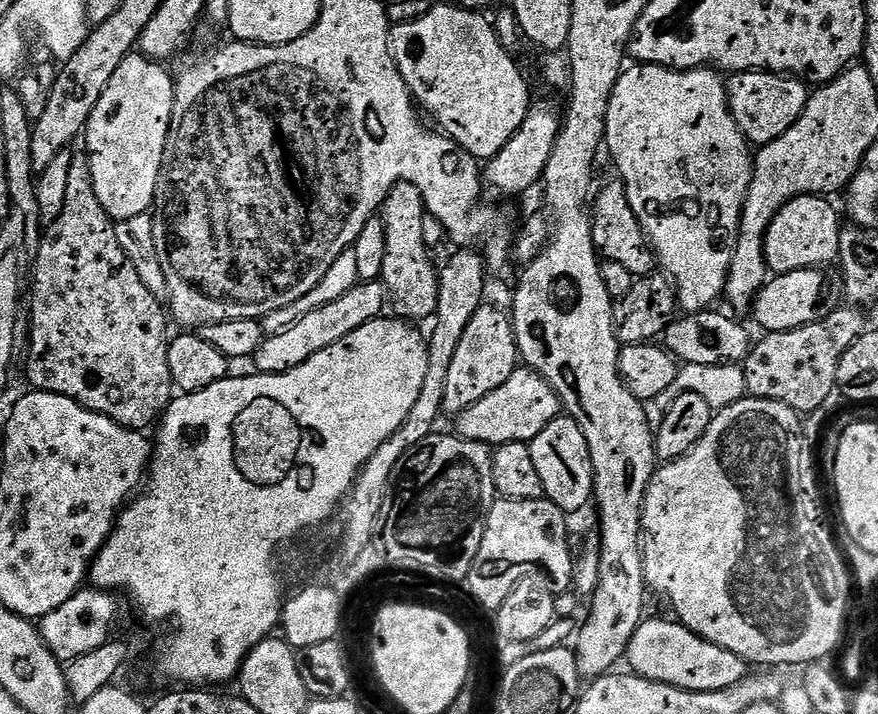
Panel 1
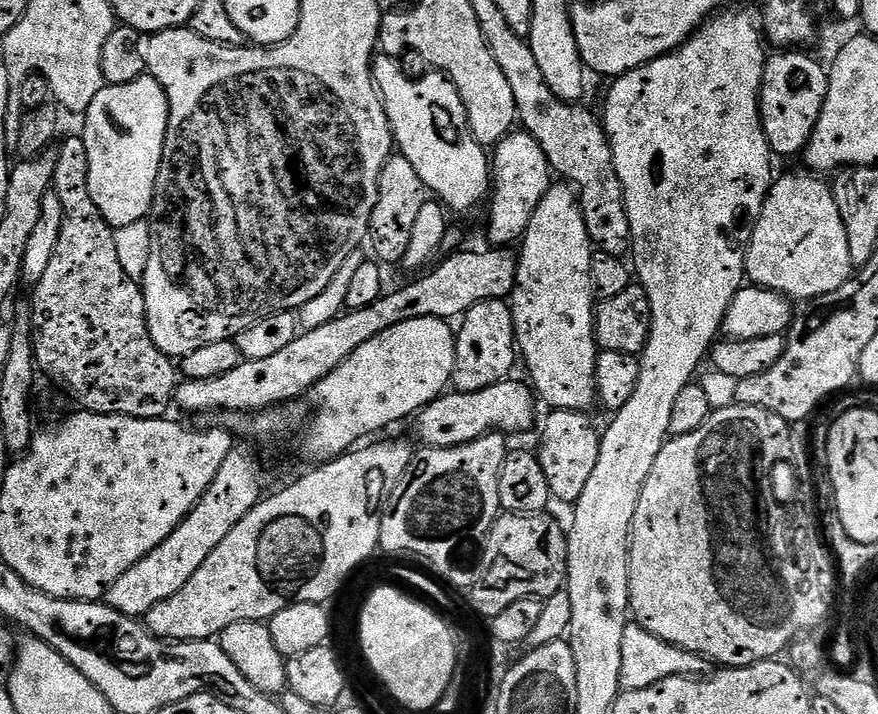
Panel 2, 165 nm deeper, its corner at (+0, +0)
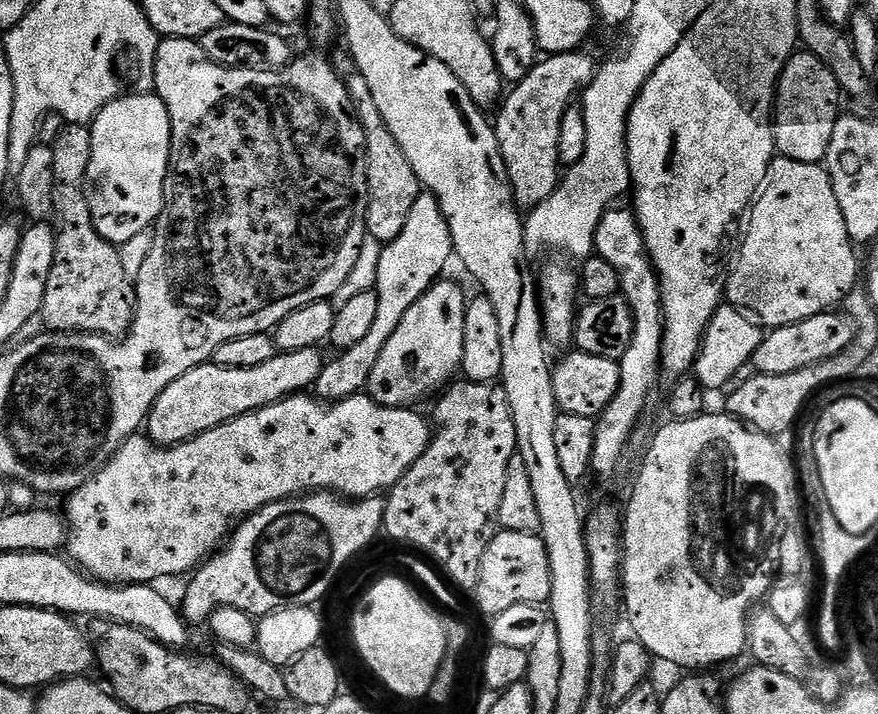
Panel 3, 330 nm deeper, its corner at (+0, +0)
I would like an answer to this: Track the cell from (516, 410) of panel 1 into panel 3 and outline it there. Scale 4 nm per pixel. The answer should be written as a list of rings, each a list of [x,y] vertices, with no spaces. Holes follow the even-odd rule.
[[[312,394],[285,396],[283,400],[260,408],[257,412],[247,412],[237,420],[226,422],[214,430],[206,430],[193,440],[168,447],[152,443],[147,435],[137,434],[131,436],[96,475],[91,476],[82,487],[67,497],[66,552],[73,564],[83,569],[93,580],[101,580],[103,584],[152,584],[160,582],[156,580],[162,579],[163,576],[180,576],[183,572],[188,574],[199,568],[203,561],[209,559],[225,543],[226,537],[233,531],[234,522],[246,519],[247,516],[266,507],[267,504],[273,504],[279,500],[289,500],[291,496],[299,496],[317,490],[335,492],[345,498],[363,498],[391,490],[404,477],[406,470],[410,470],[410,466],[414,466],[414,462],[418,462],[418,458],[422,458],[433,435],[434,432],[430,424],[428,429],[427,422],[416,413],[416,410],[411,407],[387,408],[367,394],[351,396],[345,400],[329,403],[327,406],[325,401]]]

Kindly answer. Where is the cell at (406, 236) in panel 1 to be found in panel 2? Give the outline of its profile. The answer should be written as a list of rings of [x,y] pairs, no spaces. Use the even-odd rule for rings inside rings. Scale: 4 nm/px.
[[[399,154],[389,156],[386,166],[382,166],[380,185],[378,186],[378,202],[374,202],[374,214],[370,214],[367,243],[376,251],[375,259],[381,265],[399,265],[403,261],[406,250],[410,247],[410,237],[418,219],[422,206],[430,198],[422,178],[414,171],[414,166],[406,162]]]

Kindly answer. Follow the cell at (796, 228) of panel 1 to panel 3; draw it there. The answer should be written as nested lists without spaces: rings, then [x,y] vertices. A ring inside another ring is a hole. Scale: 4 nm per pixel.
[[[777,155],[768,167],[768,176],[751,205],[747,220],[740,257],[726,276],[726,300],[741,312],[751,314],[765,329],[790,326],[835,309],[857,287],[857,249],[846,230],[842,206],[838,206],[838,198],[834,198],[827,167]]]

